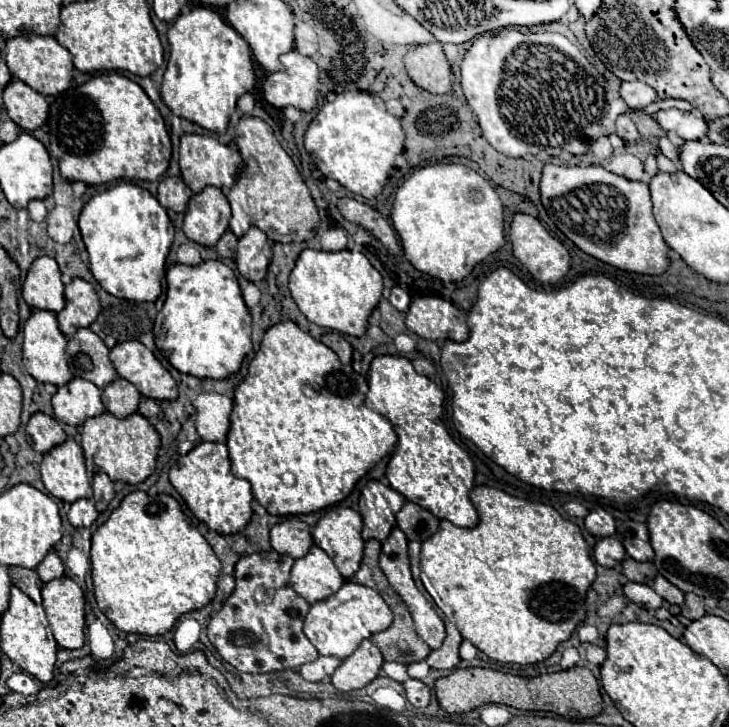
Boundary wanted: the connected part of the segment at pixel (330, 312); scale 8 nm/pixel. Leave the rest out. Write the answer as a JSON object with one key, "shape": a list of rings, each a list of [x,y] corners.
{"shape":[[[304,249],[290,273],[288,285],[298,309],[316,325],[346,335],[362,337],[370,313],[382,295],[382,275],[370,265],[360,251],[316,251]]]}

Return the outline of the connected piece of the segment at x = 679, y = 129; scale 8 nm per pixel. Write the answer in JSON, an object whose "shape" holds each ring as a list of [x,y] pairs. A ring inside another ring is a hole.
{"shape":[[[666,109],[666,111],[658,111],[654,117],[664,131],[674,131],[682,139],[702,141],[708,135],[708,125],[706,125],[704,117],[698,113]]]}

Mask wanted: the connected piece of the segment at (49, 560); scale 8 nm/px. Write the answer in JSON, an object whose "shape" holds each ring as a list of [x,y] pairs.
{"shape":[[[50,551],[50,553],[44,557],[44,561],[36,567],[36,573],[38,573],[38,577],[40,577],[44,583],[48,583],[48,581],[64,575],[64,563],[62,563],[62,559],[58,557],[56,551]]]}

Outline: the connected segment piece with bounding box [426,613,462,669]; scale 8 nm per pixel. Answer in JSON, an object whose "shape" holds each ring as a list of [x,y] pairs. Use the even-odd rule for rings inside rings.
{"shape":[[[440,613],[444,623],[446,623],[446,639],[442,643],[440,649],[434,649],[430,651],[426,663],[432,667],[432,669],[454,669],[458,663],[460,663],[460,655],[458,655],[458,647],[462,643],[462,635],[460,631],[456,629],[456,625],[444,615]]]}

